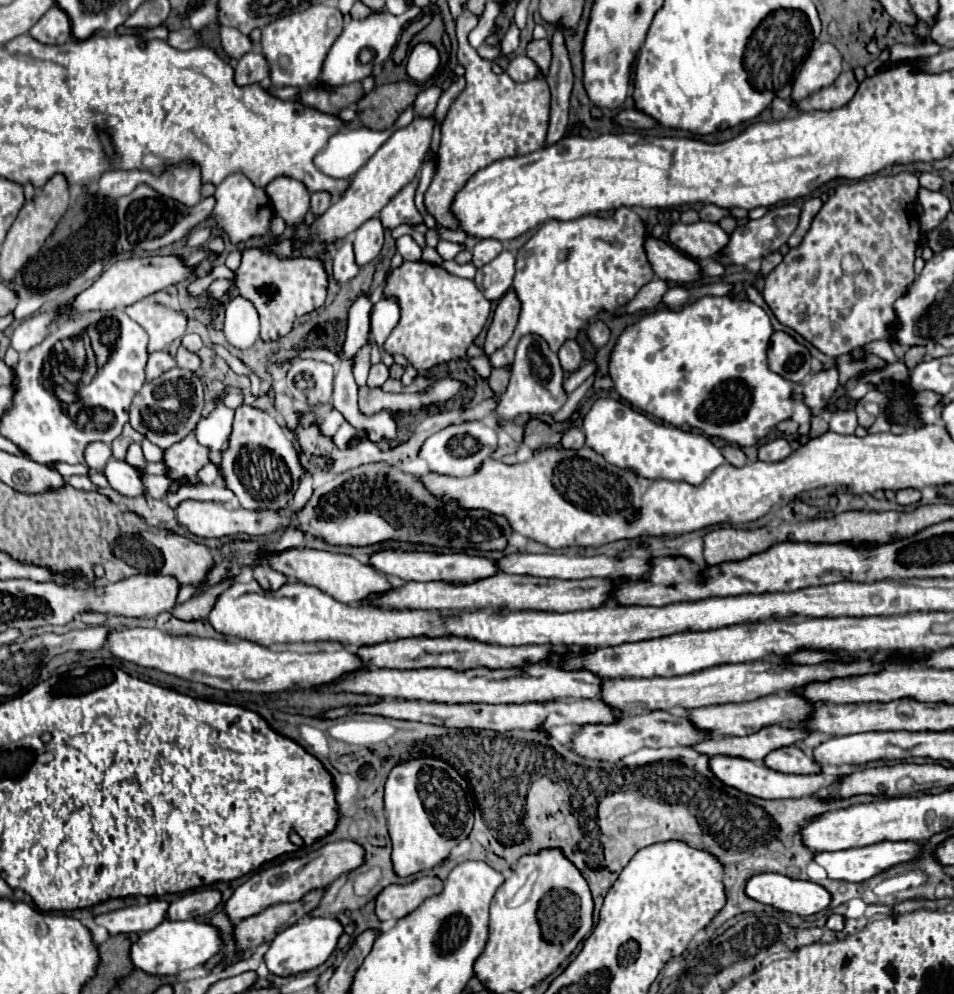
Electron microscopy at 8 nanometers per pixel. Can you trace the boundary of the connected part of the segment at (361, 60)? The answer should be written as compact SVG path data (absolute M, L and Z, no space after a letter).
M376 12L362 20L352 18L344 26L338 40L332 44L332 48L324 60L320 82L338 86L338 84L352 84L352 82L358 82L358 80L370 76L376 66L380 66L382 62L386 62L392 56L392 52L398 44L398 38L402 34L402 28L404 28L404 20L390 12Z

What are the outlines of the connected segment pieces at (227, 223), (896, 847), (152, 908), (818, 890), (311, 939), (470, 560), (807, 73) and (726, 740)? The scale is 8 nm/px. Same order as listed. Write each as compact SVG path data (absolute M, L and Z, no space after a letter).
M234 172L222 184L218 184L214 196L216 198L214 218L216 218L218 226L222 228L222 232L226 236L230 236L230 240L234 244L238 244L242 240L248 240L252 236L262 236L262 234L268 232L270 218L274 214L270 198L264 194L262 188L256 188L242 172Z
M878 842L872 846L864 846L864 848L818 852L818 854L814 854L814 860L828 872L828 878L836 878L836 880L844 880L844 882L864 882L864 880L880 874L882 870L888 870L894 864L904 864L918 856L920 856L920 846L916 842Z
M152 900L144 906L128 906L114 912L94 916L94 924L108 930L108 934L136 934L152 930L156 922L166 920L164 910L168 908L166 900Z
M776 872L752 876L746 882L744 892L756 902L800 916L818 914L832 902L832 894L824 886L808 880L794 880Z
M306 916L300 922L286 928L284 932L280 932L270 942L270 948L264 954L264 962L266 962L268 970L276 976L292 976L292 974L298 974L298 972L312 970L312 968L316 968L316 966L320 966L328 960L328 956L334 952L336 942L338 942L342 932L344 932L344 928L336 918L330 918L330 916L310 918L310 916Z
M378 550L370 556L368 564L372 568L376 568L380 574L390 576L390 578L398 578L402 582L410 582L410 580L418 580L418 582L428 582L432 578L456 578L456 582L472 582L472 578L488 578L488 574L496 574L496 564L494 560L488 558L478 558L478 556L470 556L464 552L406 552L406 550Z
M830 42L818 44L800 68L792 86L790 100L800 102L820 92L822 88L830 86L840 72L842 72L842 54L836 50L836 46Z
M766 726L748 736L718 736L696 742L692 748L706 756L734 756L748 758L754 762L762 762L768 750L776 750L776 746L790 746L796 740L802 740L804 730L788 730L786 726Z

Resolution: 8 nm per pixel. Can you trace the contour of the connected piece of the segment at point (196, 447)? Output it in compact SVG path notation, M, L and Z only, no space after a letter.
M190 434L188 438L184 438L184 442L170 446L164 460L170 468L170 478L186 476L190 482L198 482L196 472L208 462L208 448L200 446L194 434Z

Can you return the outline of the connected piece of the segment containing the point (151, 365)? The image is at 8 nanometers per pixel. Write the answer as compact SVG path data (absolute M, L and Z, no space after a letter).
M158 350L152 352L148 358L148 366L146 366L146 380L158 378L164 370L170 370L174 366L174 358L168 354L168 350Z

